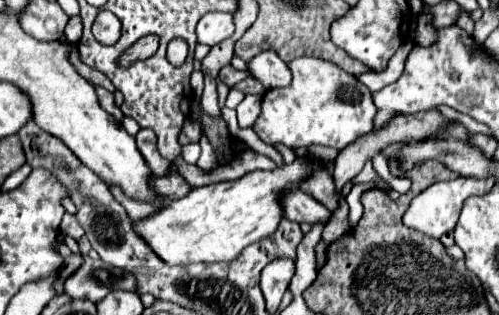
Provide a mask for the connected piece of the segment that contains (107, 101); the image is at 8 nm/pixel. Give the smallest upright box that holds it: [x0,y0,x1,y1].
[94,85,122,121]

